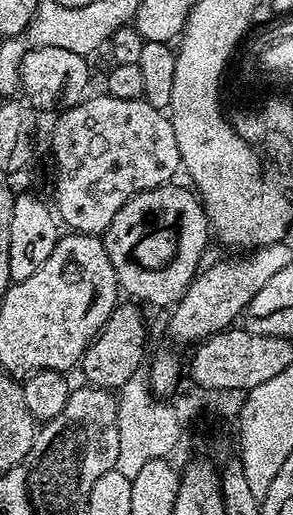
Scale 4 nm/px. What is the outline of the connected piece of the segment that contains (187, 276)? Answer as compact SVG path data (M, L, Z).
M174 185L157 186L132 195L124 208L112 216L112 224L104 231L108 260L112 260L119 287L125 293L127 290L131 299L165 308L182 299L203 265L206 241L212 238L197 193Z

